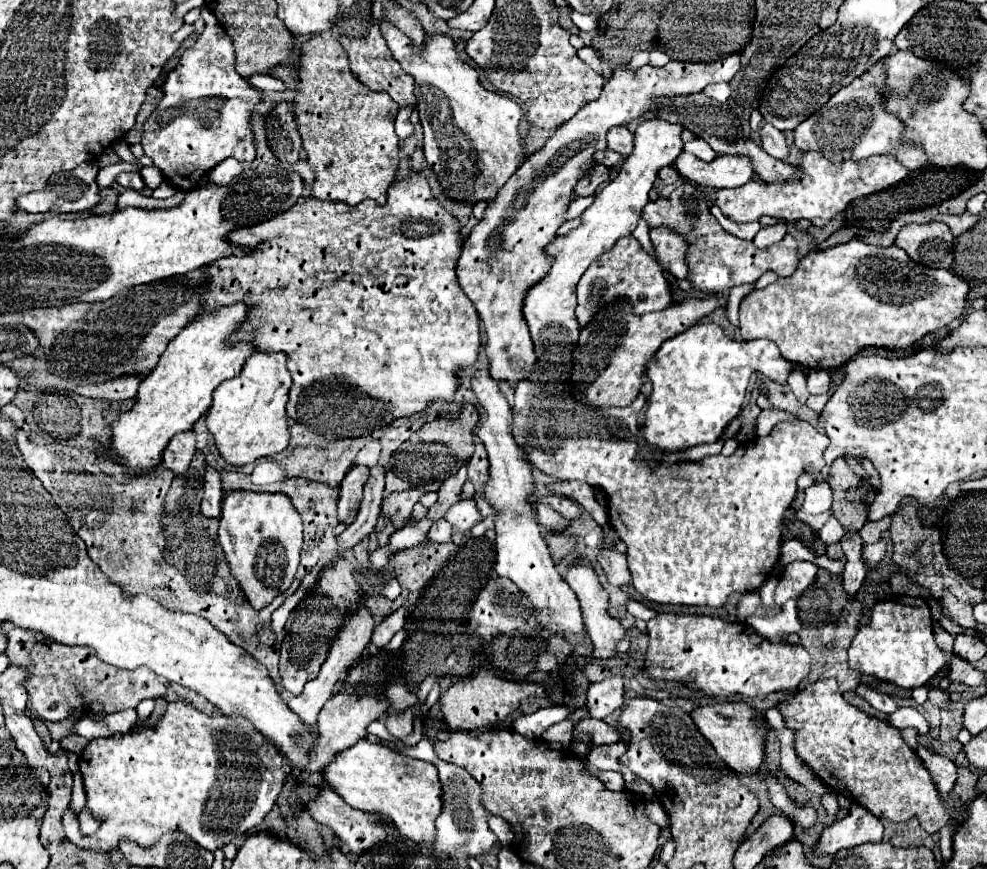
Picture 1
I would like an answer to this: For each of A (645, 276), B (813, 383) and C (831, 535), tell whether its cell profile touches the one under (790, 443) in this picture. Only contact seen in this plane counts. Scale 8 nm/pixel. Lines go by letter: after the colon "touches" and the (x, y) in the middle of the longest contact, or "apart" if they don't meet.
A: touches (585, 271)
B: apart
C: apart

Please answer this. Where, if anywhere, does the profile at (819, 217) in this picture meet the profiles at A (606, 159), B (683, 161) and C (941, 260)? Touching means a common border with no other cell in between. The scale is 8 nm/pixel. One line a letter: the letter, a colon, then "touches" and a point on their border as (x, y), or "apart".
A: apart
B: touches (735, 187)
C: apart

